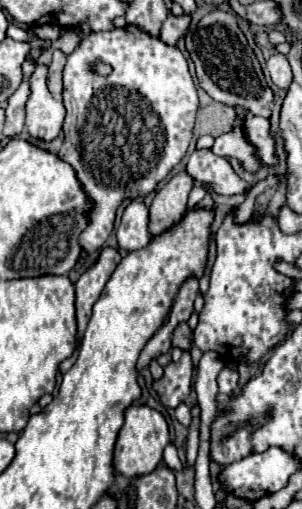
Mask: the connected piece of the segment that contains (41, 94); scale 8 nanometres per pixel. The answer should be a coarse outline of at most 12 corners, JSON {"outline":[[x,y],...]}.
{"outline":[[36,66],[25,106],[32,138],[62,132],[64,104],[46,86],[46,66]]}

